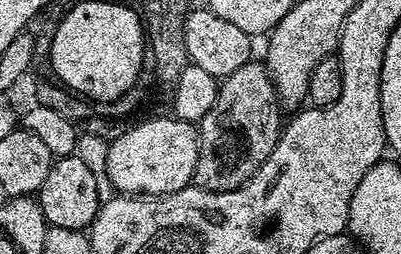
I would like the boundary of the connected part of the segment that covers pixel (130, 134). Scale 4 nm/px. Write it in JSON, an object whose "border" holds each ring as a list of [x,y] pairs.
{"border":[[[176,117],[145,119],[109,143],[107,177],[112,190],[126,195],[170,195],[190,186],[197,164],[198,128]]]}

